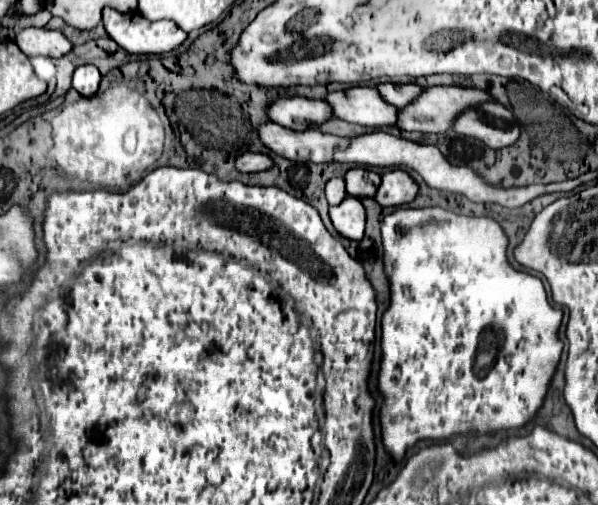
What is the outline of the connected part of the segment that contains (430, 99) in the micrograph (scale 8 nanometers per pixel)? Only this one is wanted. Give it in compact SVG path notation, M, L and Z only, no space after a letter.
M434 86L422 90L422 94L410 102L408 106L400 108L396 114L396 126L406 132L424 132L424 134L440 134L452 128L452 120L462 108L480 104L482 100L490 100L490 96L476 88L460 88L460 86Z

